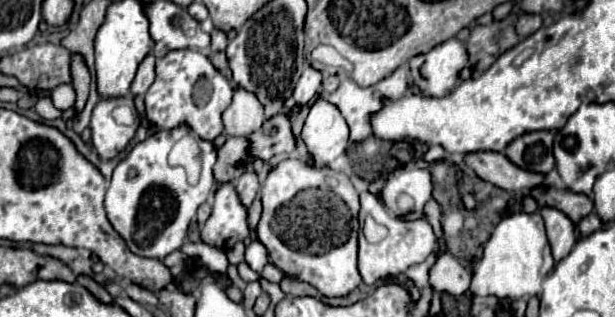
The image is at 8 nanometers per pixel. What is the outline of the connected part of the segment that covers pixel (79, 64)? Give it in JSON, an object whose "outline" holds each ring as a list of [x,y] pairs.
{"outline":[[[73,55],[71,63],[71,75],[73,75],[73,87],[77,91],[77,101],[75,101],[75,111],[79,113],[87,101],[89,95],[89,71],[79,55]]]}

